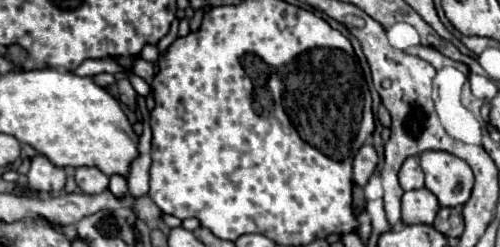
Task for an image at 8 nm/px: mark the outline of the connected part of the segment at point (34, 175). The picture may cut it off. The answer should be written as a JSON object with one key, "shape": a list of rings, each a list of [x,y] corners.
{"shape":[[[35,155],[31,159],[31,169],[27,173],[27,183],[31,191],[59,193],[65,187],[67,175],[61,167],[55,167],[47,157]]]}

